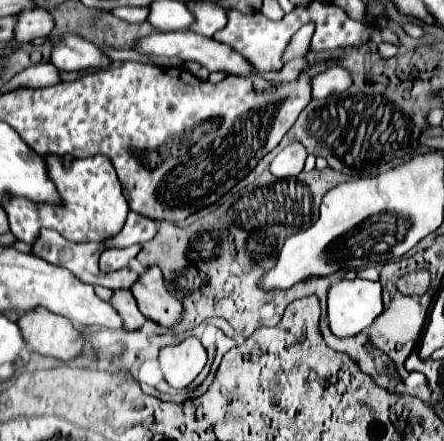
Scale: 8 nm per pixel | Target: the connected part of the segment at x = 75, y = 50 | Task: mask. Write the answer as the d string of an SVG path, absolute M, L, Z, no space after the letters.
M65 35L63 43L53 49L51 63L61 71L101 71L111 65L111 59L93 43L77 35Z

